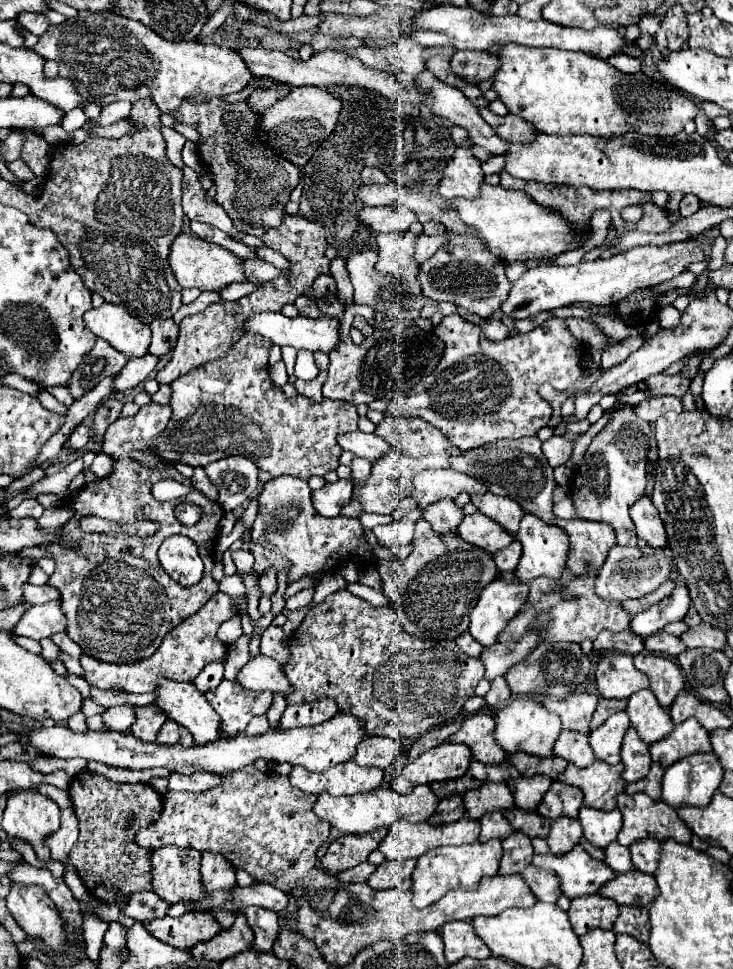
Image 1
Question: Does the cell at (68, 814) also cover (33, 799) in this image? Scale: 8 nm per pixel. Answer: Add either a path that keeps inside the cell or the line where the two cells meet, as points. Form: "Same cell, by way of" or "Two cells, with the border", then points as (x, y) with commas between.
Two cells, with the border (51, 861), (50, 848), (44, 843), (44, 841), (45, 838), (48, 838), (48, 835), (51, 835), (54, 831), (57, 831), (60, 828), (61, 808)

